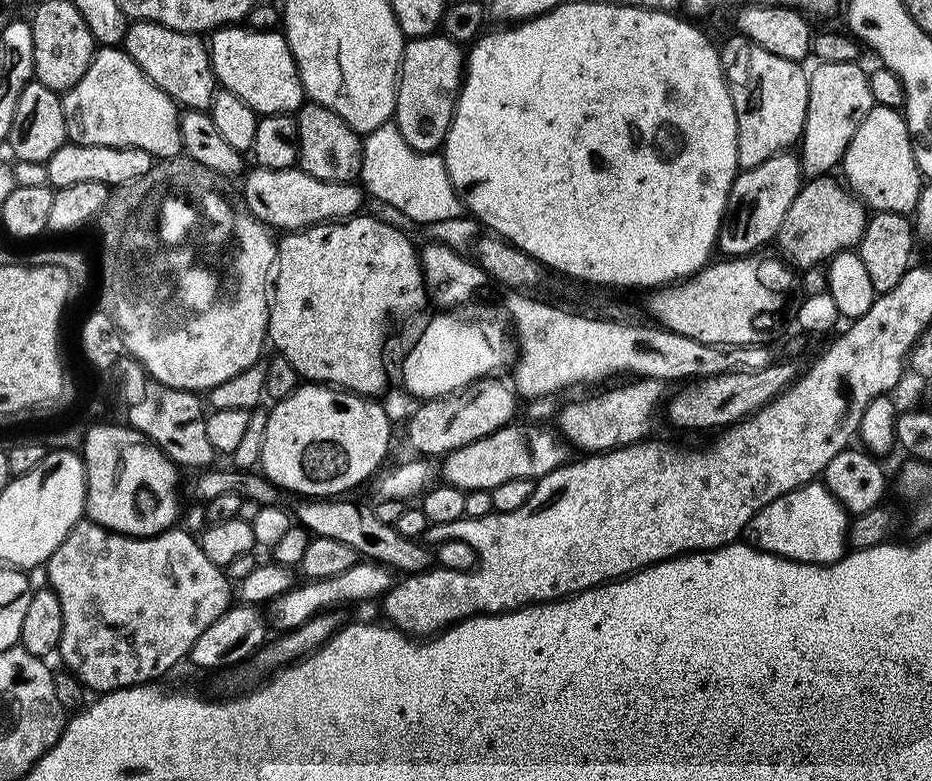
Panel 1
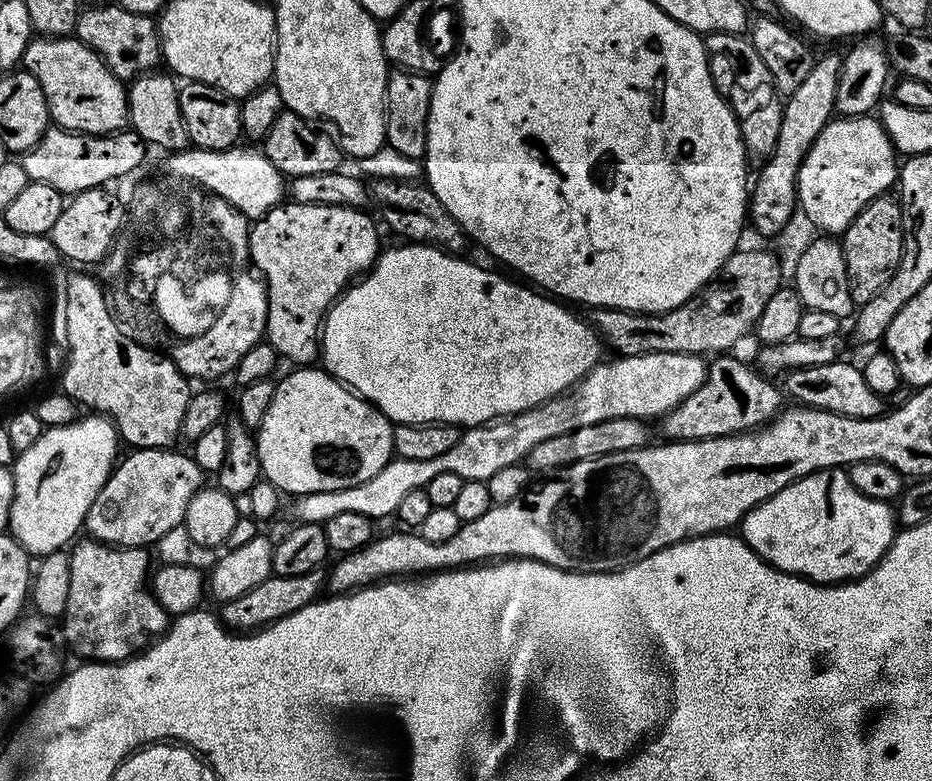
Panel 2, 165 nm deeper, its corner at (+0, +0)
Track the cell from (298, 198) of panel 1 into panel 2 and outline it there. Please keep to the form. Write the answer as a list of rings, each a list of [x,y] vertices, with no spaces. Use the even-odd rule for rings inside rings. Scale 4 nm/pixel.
[[[242,144],[224,151],[210,151],[203,146],[197,146],[194,150],[182,154],[171,153],[166,158],[166,166],[170,173],[176,175],[173,177],[207,188],[209,192],[226,198],[247,217],[260,220],[279,205],[277,203],[284,194],[285,180],[281,169],[272,158],[260,152],[262,151],[259,149]]]

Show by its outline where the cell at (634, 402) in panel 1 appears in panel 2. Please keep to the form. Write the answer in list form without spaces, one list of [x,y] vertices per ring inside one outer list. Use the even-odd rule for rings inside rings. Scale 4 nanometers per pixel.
[[[736,354],[717,355],[711,361],[713,364],[707,365],[702,386],[698,386],[663,417],[664,432],[668,435],[665,437],[669,441],[709,440],[719,436],[734,436],[738,432],[750,432],[764,427],[781,411],[781,389],[776,389],[768,381],[771,379],[767,375],[761,374],[755,367],[747,368],[738,357],[732,355]]]

